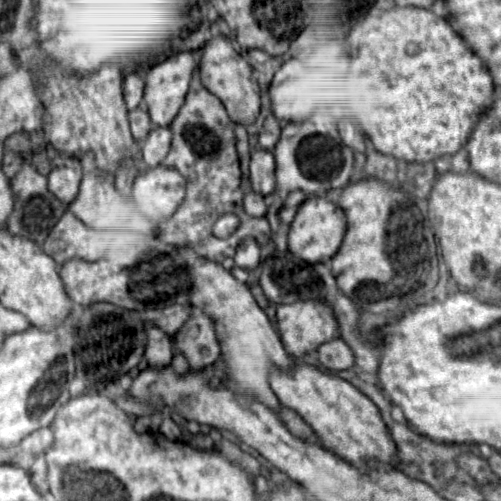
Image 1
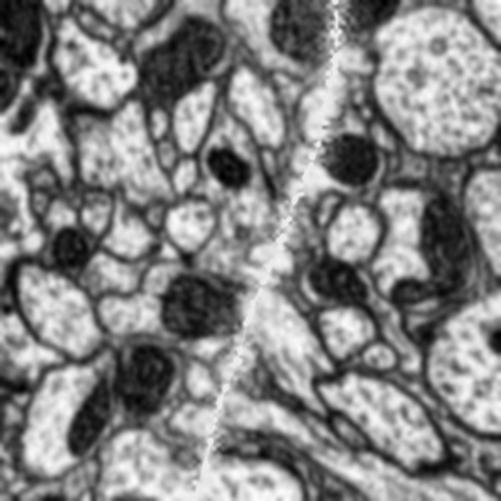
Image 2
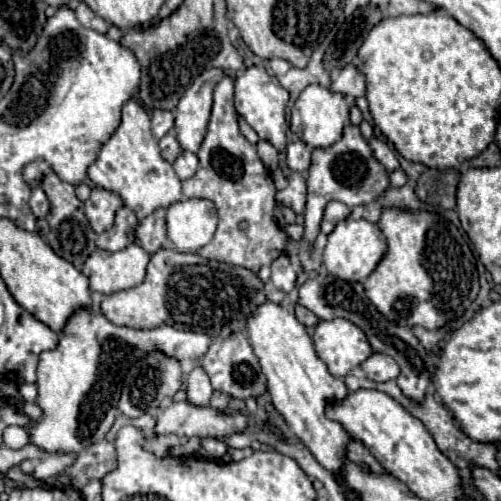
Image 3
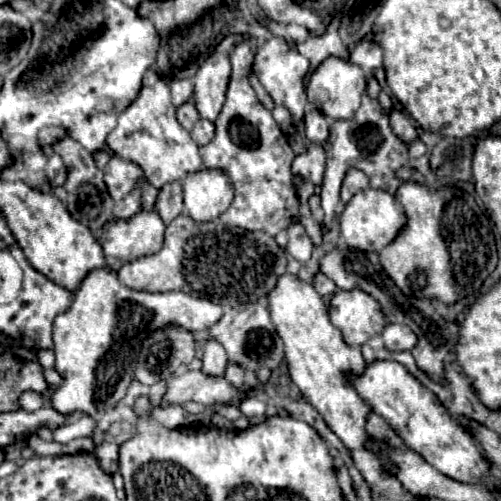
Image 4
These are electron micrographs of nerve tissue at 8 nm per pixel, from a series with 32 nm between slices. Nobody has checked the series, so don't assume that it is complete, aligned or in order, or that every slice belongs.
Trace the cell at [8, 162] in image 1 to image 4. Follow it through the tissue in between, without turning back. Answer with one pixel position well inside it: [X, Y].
[56, 172]

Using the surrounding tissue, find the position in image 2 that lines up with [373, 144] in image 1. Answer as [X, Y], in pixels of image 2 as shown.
[405, 143]

